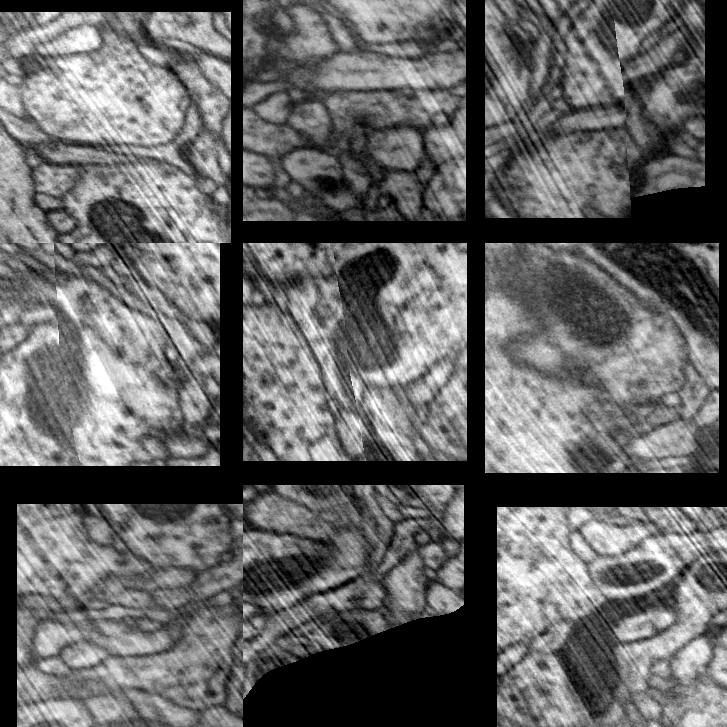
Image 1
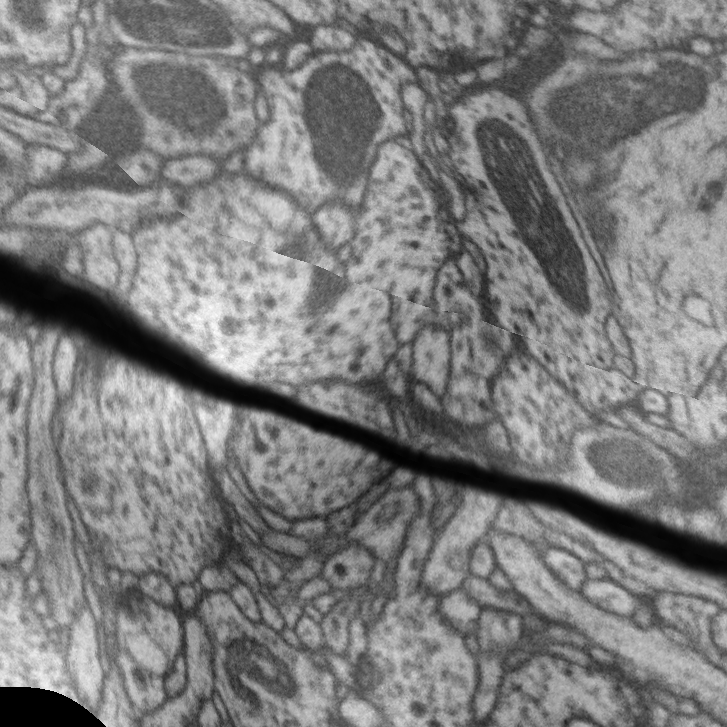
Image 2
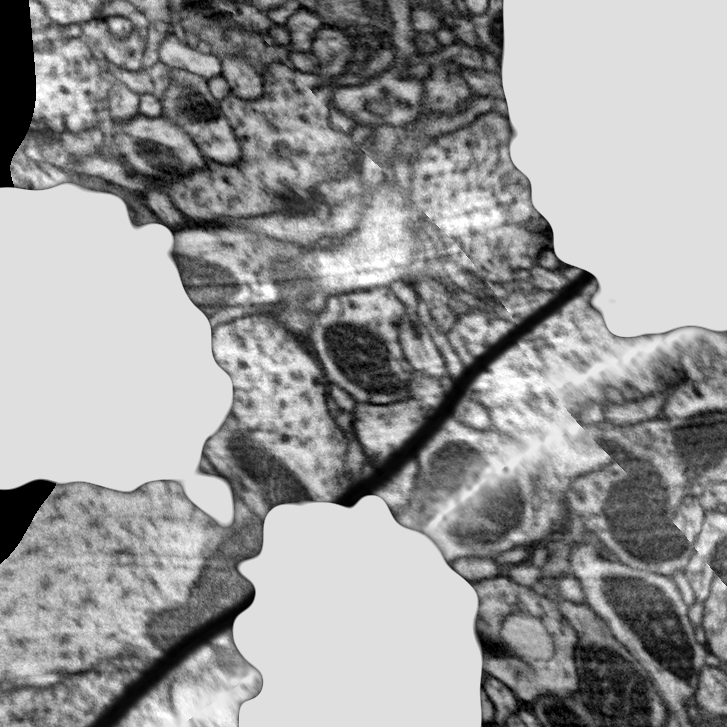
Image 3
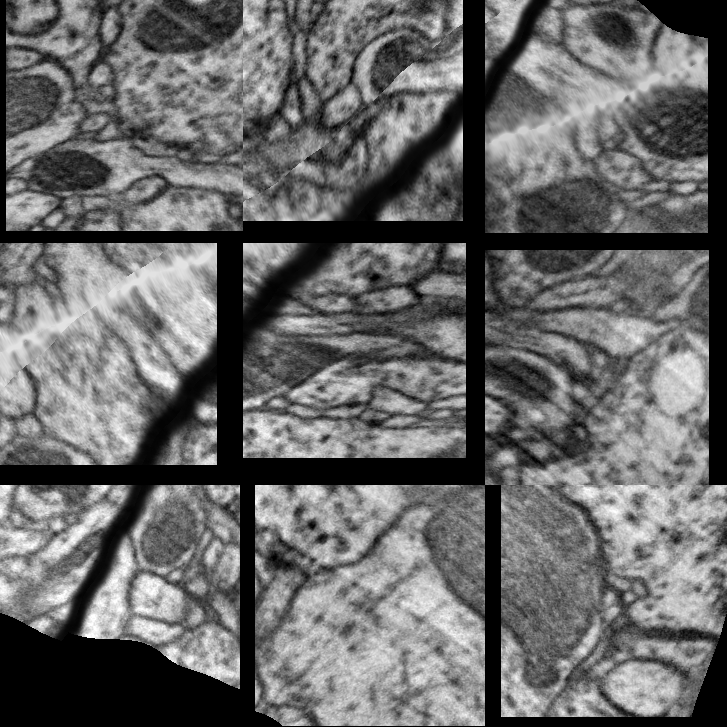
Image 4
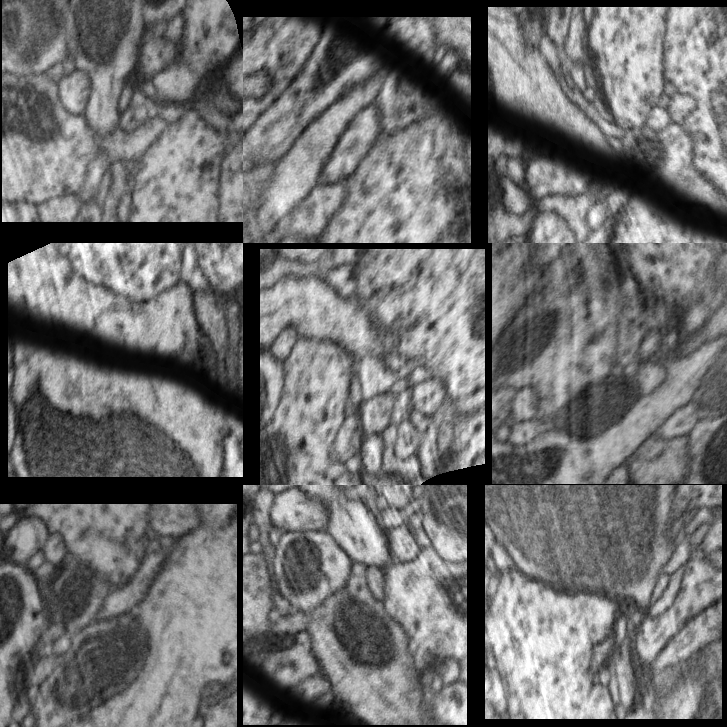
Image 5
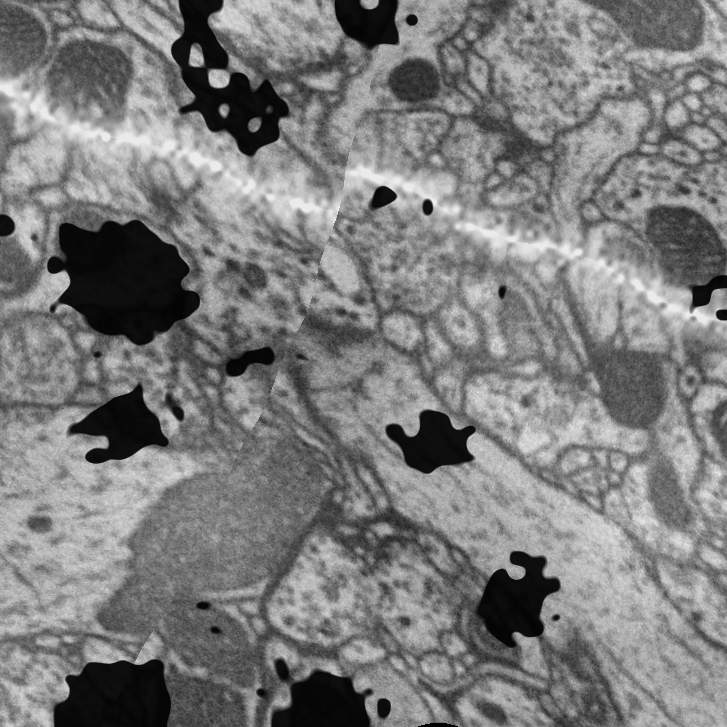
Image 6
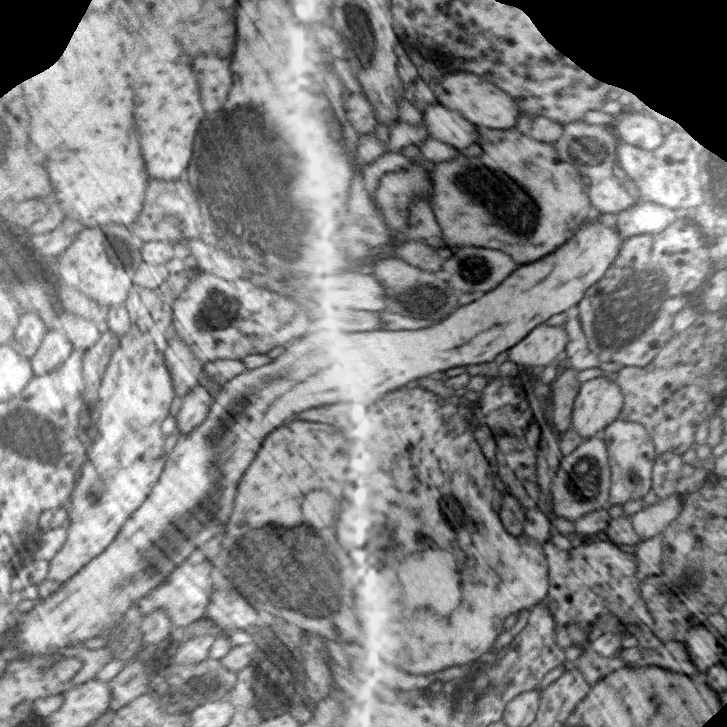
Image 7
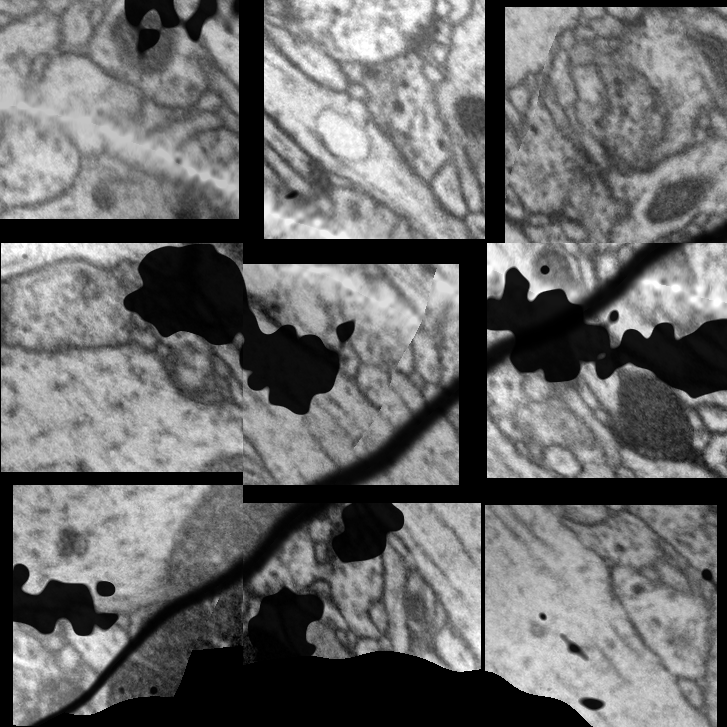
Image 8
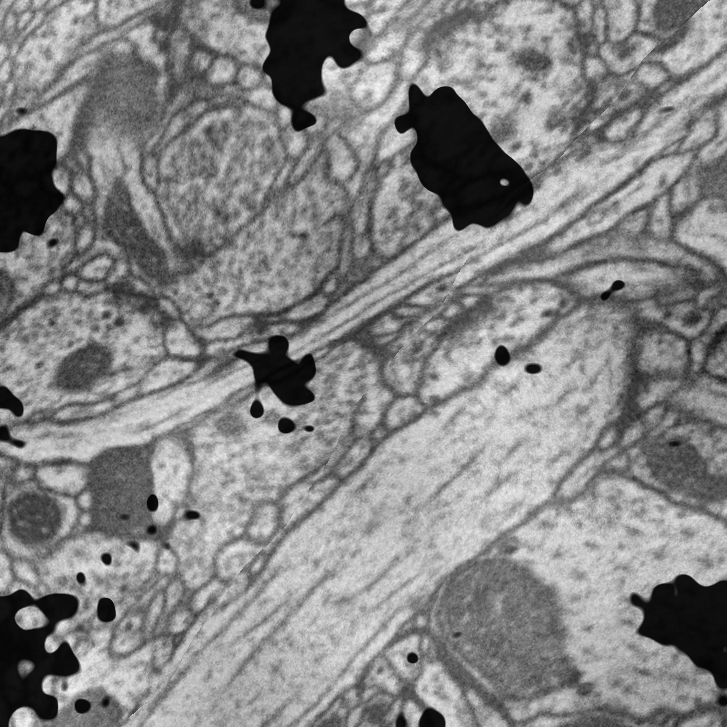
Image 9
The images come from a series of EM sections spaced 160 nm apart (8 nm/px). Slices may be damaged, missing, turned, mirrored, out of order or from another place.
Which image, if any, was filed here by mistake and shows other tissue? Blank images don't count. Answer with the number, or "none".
7

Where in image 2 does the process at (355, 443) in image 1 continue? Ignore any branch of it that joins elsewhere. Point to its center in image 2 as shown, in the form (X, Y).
(337, 224)

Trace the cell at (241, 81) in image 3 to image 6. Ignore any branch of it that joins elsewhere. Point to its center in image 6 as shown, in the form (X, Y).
(94, 11)

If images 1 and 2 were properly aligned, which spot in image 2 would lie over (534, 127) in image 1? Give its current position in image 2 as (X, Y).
(458, 65)

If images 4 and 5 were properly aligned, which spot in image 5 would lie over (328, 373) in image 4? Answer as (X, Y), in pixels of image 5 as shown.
(314, 47)

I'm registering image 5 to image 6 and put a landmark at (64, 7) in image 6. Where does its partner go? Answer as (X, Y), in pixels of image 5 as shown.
(72, 62)

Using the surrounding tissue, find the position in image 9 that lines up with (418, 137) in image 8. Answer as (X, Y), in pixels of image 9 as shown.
(392, 233)

